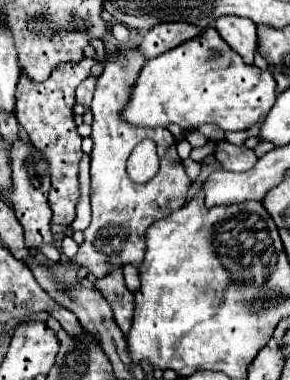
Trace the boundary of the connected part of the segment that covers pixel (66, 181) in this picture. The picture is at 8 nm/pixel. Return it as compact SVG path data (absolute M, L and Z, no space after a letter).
M82 59L78 63L60 65L44 83L34 83L26 75L18 81L18 105L16 119L20 127L26 131L28 141L46 155L50 167L50 207L54 211L54 225L70 225L76 217L74 205L78 201L78 161L82 157L82 137L76 133L74 125L74 91L76 87L90 75L96 59Z

